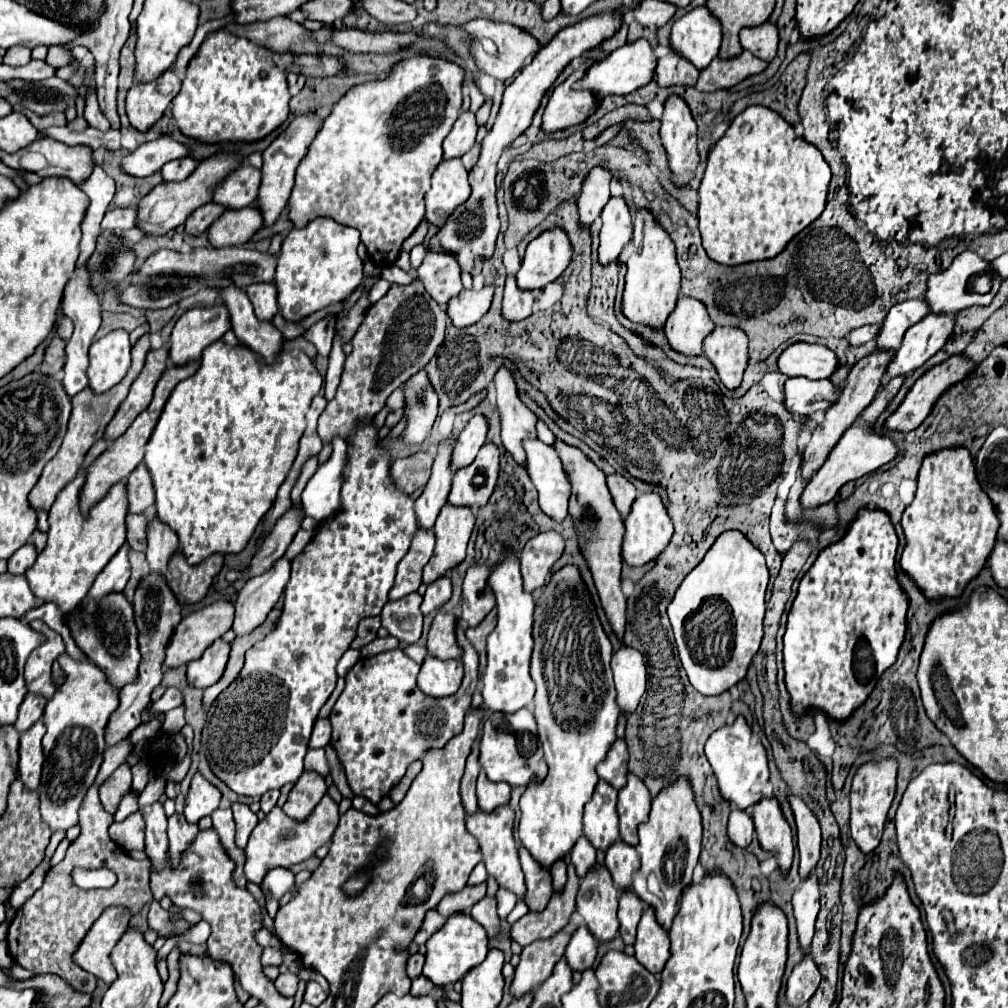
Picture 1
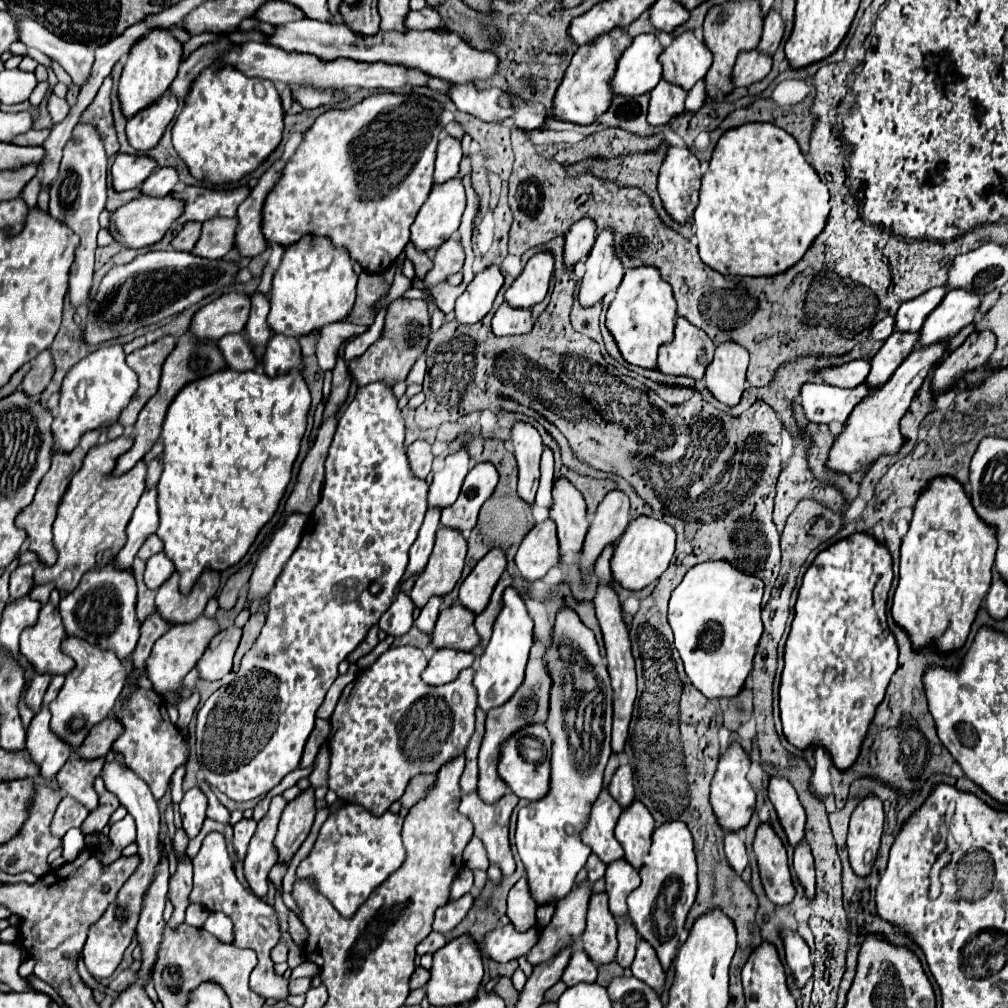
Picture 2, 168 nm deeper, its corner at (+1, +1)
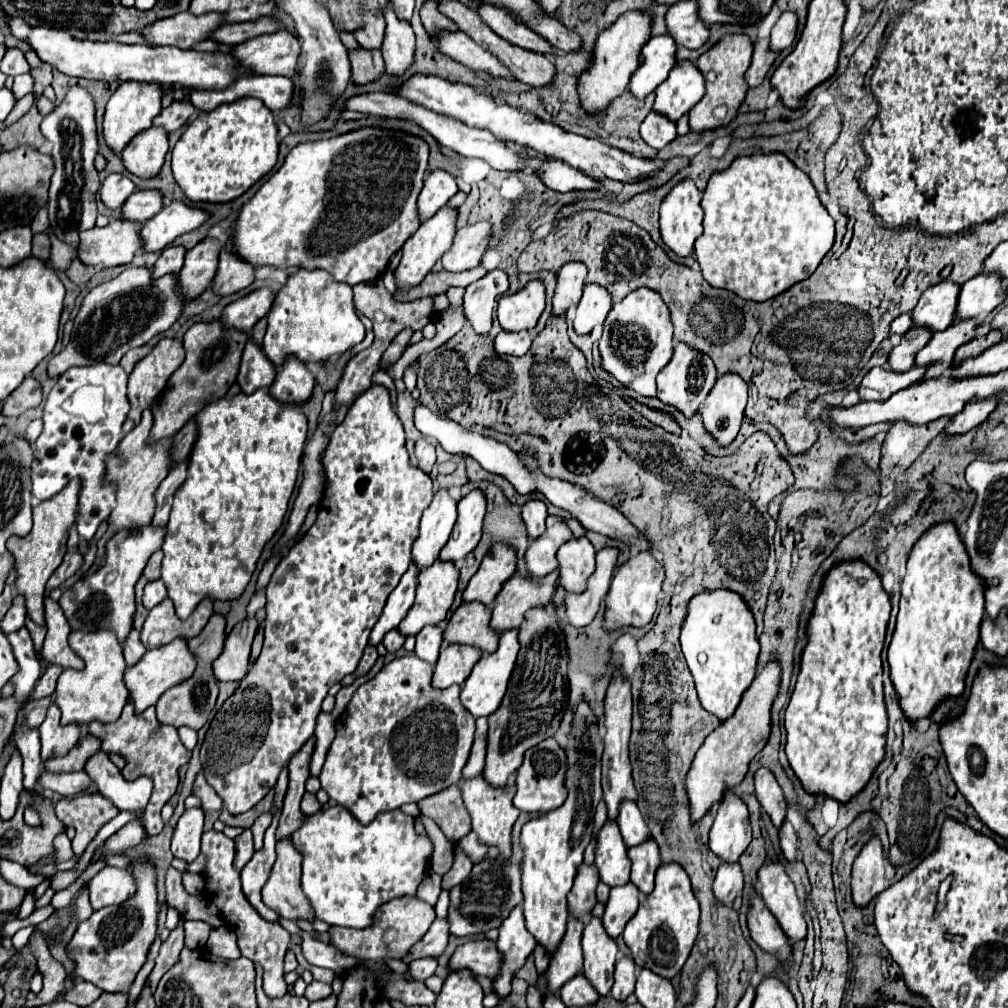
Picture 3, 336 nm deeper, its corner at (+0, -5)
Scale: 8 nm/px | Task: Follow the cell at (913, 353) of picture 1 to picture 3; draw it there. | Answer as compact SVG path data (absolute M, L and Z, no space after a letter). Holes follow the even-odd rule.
M978 274L960 288L954 320L984 318L1006 298L1006 288L998 274Z

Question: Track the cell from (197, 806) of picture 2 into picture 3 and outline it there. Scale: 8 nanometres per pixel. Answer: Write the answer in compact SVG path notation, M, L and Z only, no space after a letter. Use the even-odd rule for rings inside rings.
M188 808L180 816L174 836L172 854L186 862L194 862L200 854L200 838L204 832L204 812L202 808Z

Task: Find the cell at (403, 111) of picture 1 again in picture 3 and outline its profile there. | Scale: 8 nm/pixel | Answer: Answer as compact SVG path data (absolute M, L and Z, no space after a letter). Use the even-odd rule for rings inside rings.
M364 126L340 136L294 146L282 168L242 206L234 222L236 252L254 266L322 268L338 282L350 286L378 280L386 272L390 256L398 252L420 226L418 194L428 174L428 154L430 150L422 136L378 126Z

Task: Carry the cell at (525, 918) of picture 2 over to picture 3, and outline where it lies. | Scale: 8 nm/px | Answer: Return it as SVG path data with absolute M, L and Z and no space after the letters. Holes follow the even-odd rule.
M514 906L510 916L500 926L500 936L496 940L498 950L504 954L504 966L500 976L494 980L494 990L498 996L506 996L510 992L510 980L514 972L524 964L526 956L534 950L536 942L526 932L526 920L522 918L522 906Z

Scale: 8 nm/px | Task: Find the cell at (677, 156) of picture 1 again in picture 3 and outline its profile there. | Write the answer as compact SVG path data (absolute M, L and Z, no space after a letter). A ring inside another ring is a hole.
M692 178L680 180L662 200L660 204L660 232L668 248L672 248L678 256L688 256L694 248L694 240L702 234L702 190L694 186Z

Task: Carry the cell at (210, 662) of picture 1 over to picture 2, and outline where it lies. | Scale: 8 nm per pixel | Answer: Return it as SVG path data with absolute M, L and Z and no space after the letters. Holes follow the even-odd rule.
M231 626L221 630L197 662L197 670L205 680L221 680L233 668L233 656L241 640L241 628Z

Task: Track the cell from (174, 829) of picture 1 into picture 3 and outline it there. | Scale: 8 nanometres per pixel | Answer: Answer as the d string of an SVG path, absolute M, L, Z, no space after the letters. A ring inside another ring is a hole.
M180 914L178 926L170 932L170 936L168 936L168 938L162 942L162 946L160 946L160 954L158 954L158 958L156 958L156 966L154 966L152 974L148 976L148 982L150 982L152 990L156 988L158 980L162 978L162 974L164 974L166 970L170 970L170 966L178 960L180 950L184 948L184 922L186 922L186 918Z

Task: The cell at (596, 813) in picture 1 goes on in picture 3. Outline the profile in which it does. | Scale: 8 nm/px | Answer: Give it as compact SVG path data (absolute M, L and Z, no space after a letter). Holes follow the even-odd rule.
M606 820L596 834L596 868L600 880L608 886L620 886L630 880L630 858L626 854L626 844L618 834L618 824Z

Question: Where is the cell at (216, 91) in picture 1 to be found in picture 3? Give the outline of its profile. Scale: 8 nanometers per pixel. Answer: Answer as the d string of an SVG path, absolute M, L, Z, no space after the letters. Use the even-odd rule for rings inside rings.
M238 98L210 112L200 112L172 150L174 178L194 202L230 202L276 166L276 134L274 116L258 98Z

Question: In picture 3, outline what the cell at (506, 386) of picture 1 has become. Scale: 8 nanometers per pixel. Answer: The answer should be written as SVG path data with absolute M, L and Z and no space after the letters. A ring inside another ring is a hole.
M528 500L522 506L522 518L526 522L530 538L538 538L542 534L546 516L548 516L548 512L546 512L546 504L542 500Z

